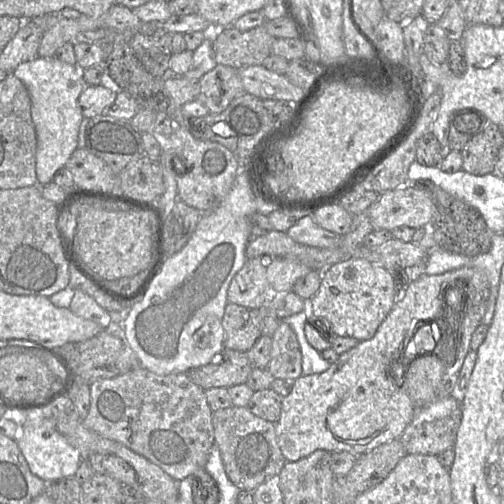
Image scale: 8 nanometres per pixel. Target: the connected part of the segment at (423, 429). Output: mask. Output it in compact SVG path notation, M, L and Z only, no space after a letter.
M444 349L437 354L425 354L409 361L402 387L414 405L414 416L405 428L400 440L407 454L438 455L454 447L458 428L462 419L462 405L452 396L439 398L438 387L444 371Z

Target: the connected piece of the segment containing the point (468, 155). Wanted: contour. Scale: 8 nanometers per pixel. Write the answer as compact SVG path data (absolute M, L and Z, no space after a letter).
M485 134L473 136L462 148L462 170L473 175L485 175L495 171L498 150Z

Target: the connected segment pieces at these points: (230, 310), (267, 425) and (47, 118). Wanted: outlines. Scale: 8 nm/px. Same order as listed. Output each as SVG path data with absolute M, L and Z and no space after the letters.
M228 302L222 318L224 348L248 352L262 336L262 310Z
M231 406L213 412L214 439L220 450L225 473L241 491L253 492L274 475L279 475L286 459L278 446L275 424L252 414L247 407Z
M40 57L19 64L12 72L28 89L31 98L31 116L36 130L36 177L39 183L53 180L55 173L65 166L72 153L78 147L78 133L83 119L78 98L85 88L82 72L78 65L60 61L57 57Z

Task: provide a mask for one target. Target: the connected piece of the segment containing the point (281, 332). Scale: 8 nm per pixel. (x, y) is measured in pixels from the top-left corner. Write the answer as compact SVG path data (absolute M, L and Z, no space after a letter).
M280 322L272 335L271 359L267 369L275 379L295 381L302 376L302 354L293 329Z

